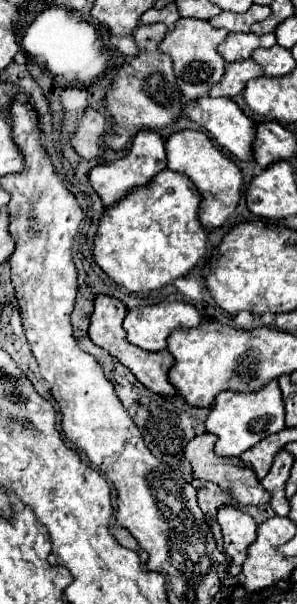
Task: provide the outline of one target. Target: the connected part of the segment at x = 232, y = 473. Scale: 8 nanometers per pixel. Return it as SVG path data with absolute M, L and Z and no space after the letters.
M204 433L204 435L194 437L194 439L186 445L184 459L190 461L192 471L194 471L194 477L200 479L200 481L216 483L216 485L218 485L220 489L224 489L224 491L232 491L232 497L234 497L240 505L264 505L264 503L268 503L268 501L270 501L270 493L264 491L264 487L262 487L260 481L256 479L254 471L248 469L248 467L242 467L242 463L240 463L238 459L214 455L214 443L216 443L216 437L210 435L210 433Z

